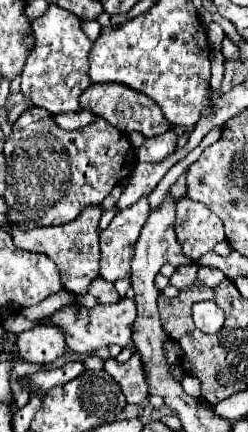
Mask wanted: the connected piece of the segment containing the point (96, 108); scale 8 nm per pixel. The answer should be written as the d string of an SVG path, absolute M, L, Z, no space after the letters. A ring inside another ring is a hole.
M96 83L96 85L88 87L80 97L80 105L82 105L82 109L88 109L88 111L96 113L98 117L106 119L110 125L114 125L122 133L138 131L144 137L156 137L156 135L162 135L168 129L172 129L172 123L166 121L162 109L148 95L134 91L120 83Z

